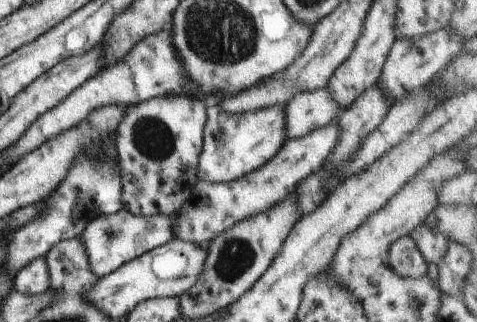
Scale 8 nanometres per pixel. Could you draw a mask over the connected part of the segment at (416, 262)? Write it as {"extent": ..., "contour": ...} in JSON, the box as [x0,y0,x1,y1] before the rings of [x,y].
{"extent":[387,236,427,279],"contour":[[[409,236],[395,239],[387,247],[387,267],[393,271],[393,275],[399,275],[403,279],[421,278],[427,272],[421,253]]]}

